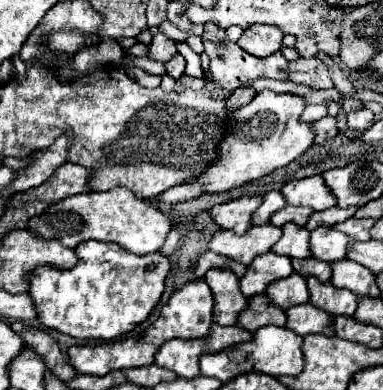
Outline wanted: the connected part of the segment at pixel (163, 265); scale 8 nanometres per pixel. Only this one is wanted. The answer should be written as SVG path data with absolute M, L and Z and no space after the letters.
M83 242L75 248L79 262L71 270L51 266L35 268L27 276L37 320L47 328L81 338L81 340L113 340L131 332L141 324L159 302L169 272L169 260L155 254L137 256L113 242Z

